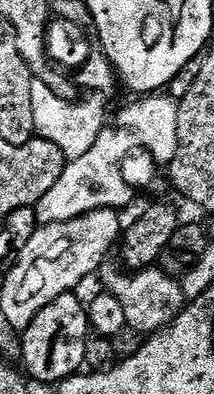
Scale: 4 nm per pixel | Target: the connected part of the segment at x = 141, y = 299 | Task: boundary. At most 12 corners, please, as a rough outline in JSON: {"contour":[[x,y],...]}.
{"contour":[[103,263],[104,291],[128,327],[156,334],[187,303],[180,279],[157,266]]}

